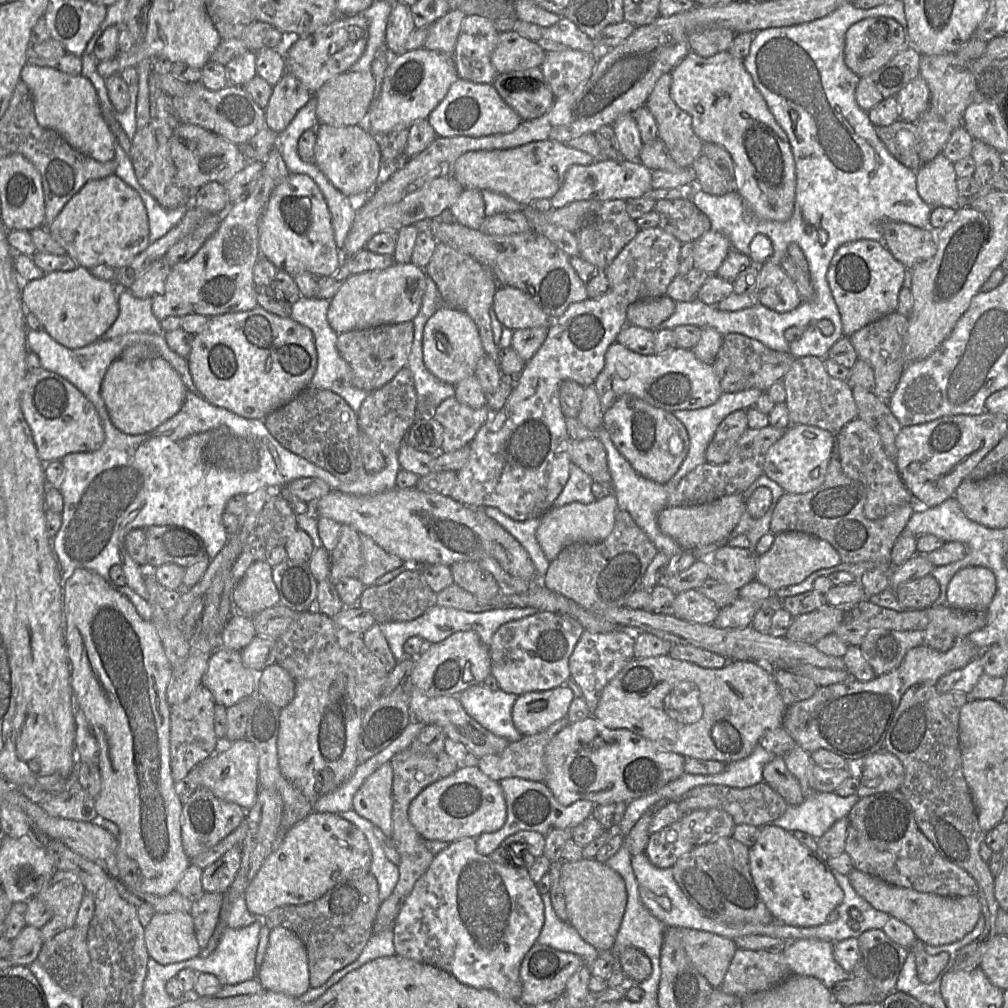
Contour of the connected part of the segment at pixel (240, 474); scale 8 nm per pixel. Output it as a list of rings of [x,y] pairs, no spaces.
[[[43,329],[35,330],[35,331],[30,330],[27,332],[28,352],[29,351],[34,352],[39,357],[40,365],[42,369],[56,373],[62,378],[69,381],[92,403],[92,405],[94,406],[94,408],[96,409],[100,417],[100,420],[102,422],[104,432],[105,432],[105,441],[99,450],[95,452],[91,452],[91,453],[71,453],[64,456],[64,458],[62,459],[62,463],[64,466],[64,478],[58,489],[60,493],[62,494],[63,502],[64,502],[64,508],[62,512],[62,525],[60,530],[56,534],[56,536],[51,541],[52,541],[52,549],[53,549],[54,555],[58,561],[59,567],[65,579],[68,578],[75,569],[85,568],[85,569],[89,569],[98,573],[100,576],[102,576],[105,579],[105,581],[113,589],[118,591],[118,585],[111,579],[109,574],[110,568],[114,565],[118,565],[122,567],[123,572],[126,576],[126,579],[127,579],[126,585],[130,587],[139,596],[141,596],[145,600],[148,600],[149,594],[145,584],[144,568],[138,565],[131,558],[131,556],[128,554],[128,552],[126,551],[124,547],[125,536],[133,529],[137,529],[137,528],[146,529],[150,526],[167,526],[167,525],[180,526],[180,527],[189,529],[195,532],[196,534],[198,534],[202,538],[205,544],[207,555],[212,560],[219,554],[219,552],[226,545],[229,539],[229,535],[223,524],[223,515],[226,512],[227,502],[229,501],[231,497],[235,495],[238,495],[238,494],[246,495],[256,489],[263,488],[263,487],[267,487],[269,489],[276,491],[277,489],[287,486],[289,483],[291,483],[292,481],[296,479],[310,478],[310,477],[317,477],[322,479],[331,487],[332,490],[339,490],[345,493],[355,494],[355,495],[373,495],[373,494],[378,494],[378,493],[392,490],[396,487],[396,476],[401,470],[401,466],[398,460],[398,453],[390,454],[389,457],[385,459],[386,465],[381,471],[377,473],[368,473],[365,471],[361,476],[359,476],[354,481],[342,482],[338,480],[335,476],[330,474],[328,471],[326,471],[325,469],[322,469],[314,465],[308,460],[284,448],[268,431],[268,429],[265,426],[264,420],[243,418],[225,408],[221,408],[209,403],[199,393],[192,393],[190,391],[188,391],[186,395],[186,399],[184,401],[184,404],[181,410],[174,417],[172,417],[171,419],[169,419],[168,421],[166,421],[165,423],[157,427],[154,431],[150,433],[142,434],[142,435],[136,435],[136,436],[126,435],[122,433],[113,425],[109,417],[109,413],[107,411],[107,408],[105,406],[105,403],[101,395],[101,385],[109,366],[120,357],[122,351],[126,347],[136,343],[150,343],[150,336],[152,335],[155,335],[155,334],[129,333],[124,336],[109,339],[109,340],[99,339],[98,341],[88,346],[85,346],[83,348],[69,349],[62,346],[58,342],[56,342]]]

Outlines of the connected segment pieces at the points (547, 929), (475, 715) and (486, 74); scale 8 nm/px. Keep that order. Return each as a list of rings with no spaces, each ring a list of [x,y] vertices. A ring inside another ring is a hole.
[[[549,892],[542,896],[544,904],[544,924],[536,943],[549,946],[562,952],[571,952],[580,956],[584,965],[589,966],[599,958],[600,951],[587,943],[567,922],[555,913]]]
[[[480,684],[465,689],[457,697],[467,714],[496,736],[505,738],[510,743],[523,737],[512,720],[512,708],[518,697],[517,695],[501,689],[490,690],[484,684]]]
[[[468,15],[463,20],[453,54],[459,78],[493,84],[498,73],[491,63],[491,55],[499,38],[493,22],[479,15]]]

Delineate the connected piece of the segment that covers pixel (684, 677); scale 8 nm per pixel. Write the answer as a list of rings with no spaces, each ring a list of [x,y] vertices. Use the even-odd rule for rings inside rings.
[[[662,655],[644,659],[634,658],[624,666],[603,689],[599,702],[593,712],[593,716],[607,728],[628,729],[651,741],[656,746],[680,754],[685,758],[716,760],[728,764],[748,757],[759,744],[765,732],[783,726],[787,706],[780,694],[772,671],[770,671],[765,664],[751,660],[729,660],[723,668],[703,668],[687,661],[673,659],[669,655]]]

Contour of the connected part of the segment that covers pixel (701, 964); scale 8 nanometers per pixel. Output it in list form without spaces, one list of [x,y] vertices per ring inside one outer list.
[[[682,928],[680,932],[682,944],[693,965],[714,989],[719,989],[738,949],[735,942],[690,928]]]

